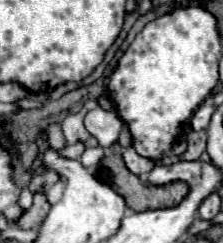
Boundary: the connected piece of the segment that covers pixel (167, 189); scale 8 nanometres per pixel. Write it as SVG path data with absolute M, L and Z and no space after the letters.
M113 145L111 155L103 159L103 167L111 173L109 185L127 201L127 207L131 211L147 211L147 209L167 209L179 205L189 193L187 183L169 183L163 187L153 187L147 183L141 183L139 177L135 177L121 159L121 147Z

